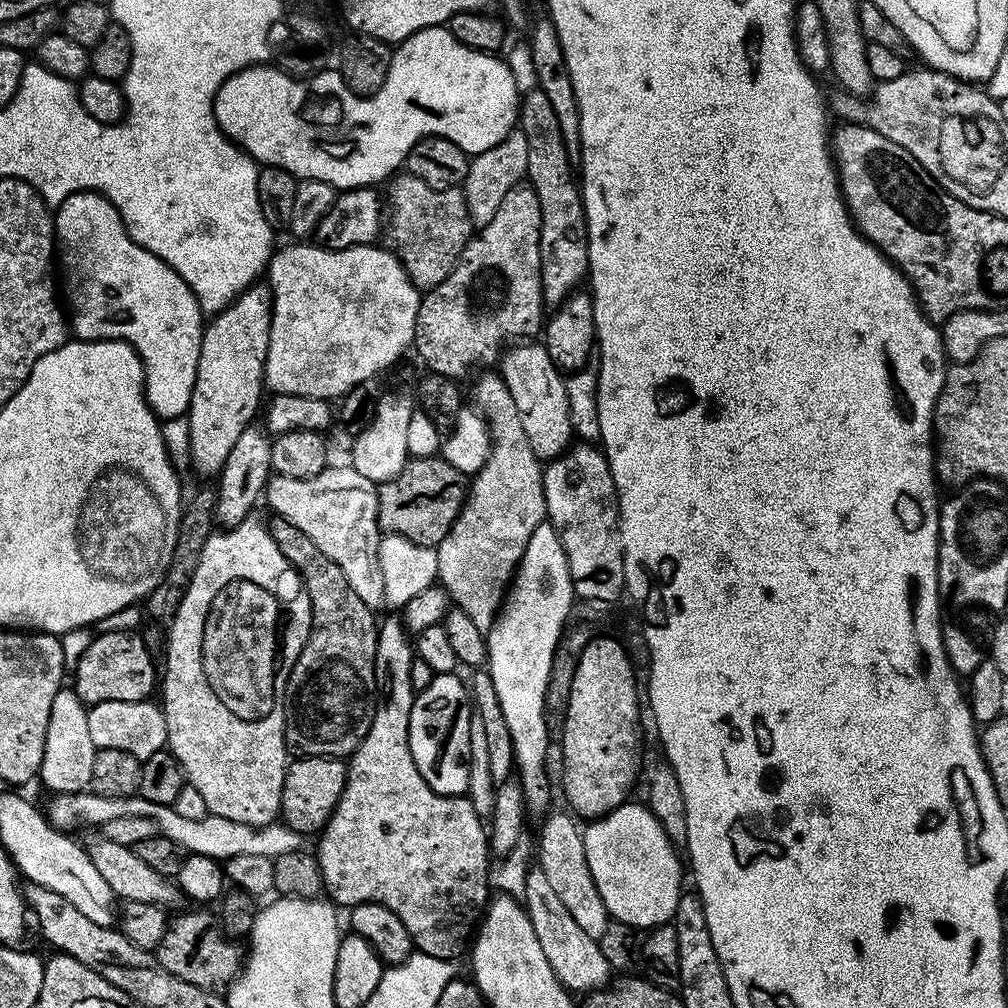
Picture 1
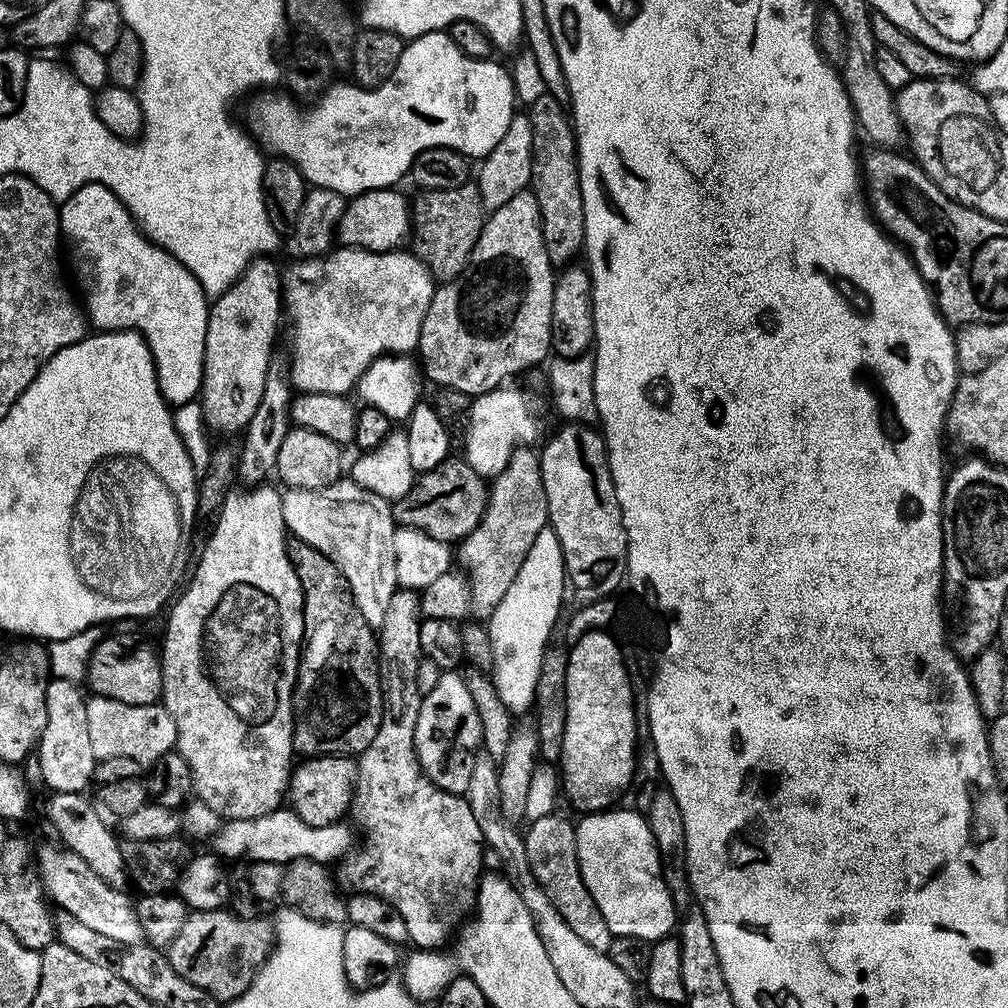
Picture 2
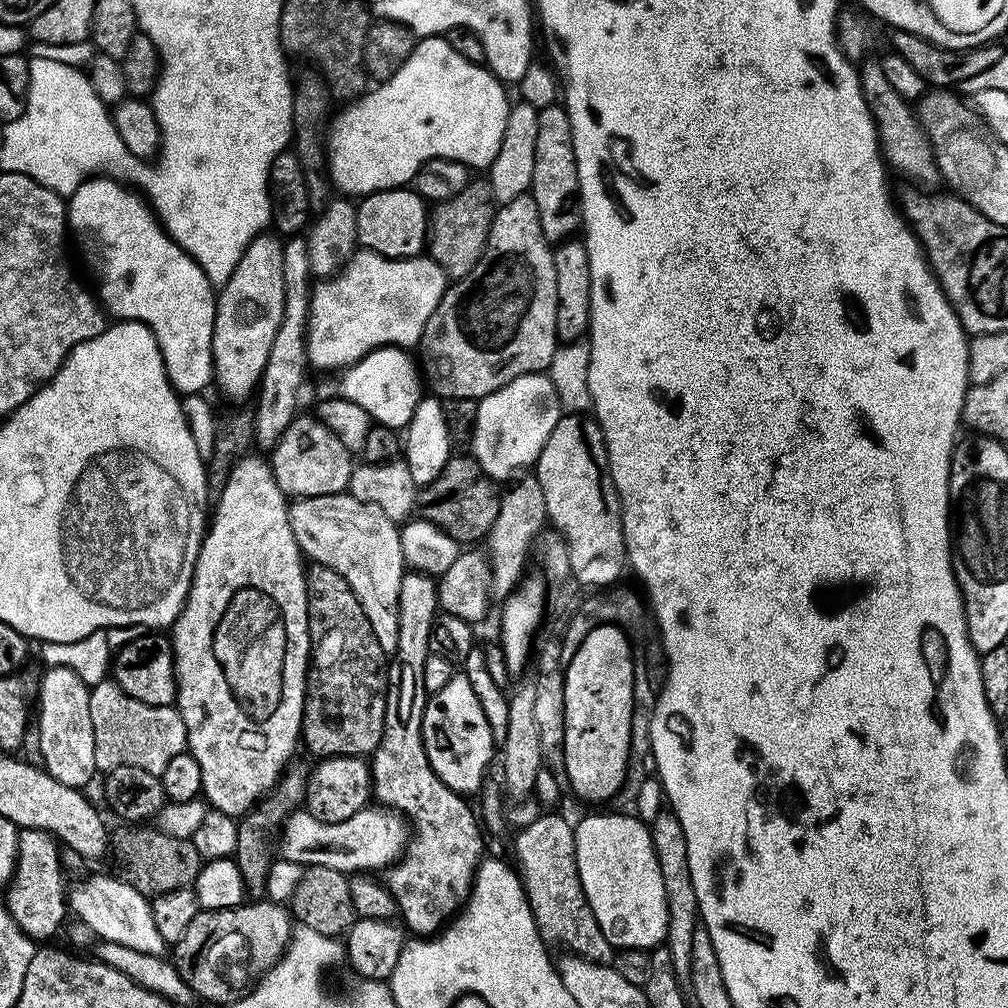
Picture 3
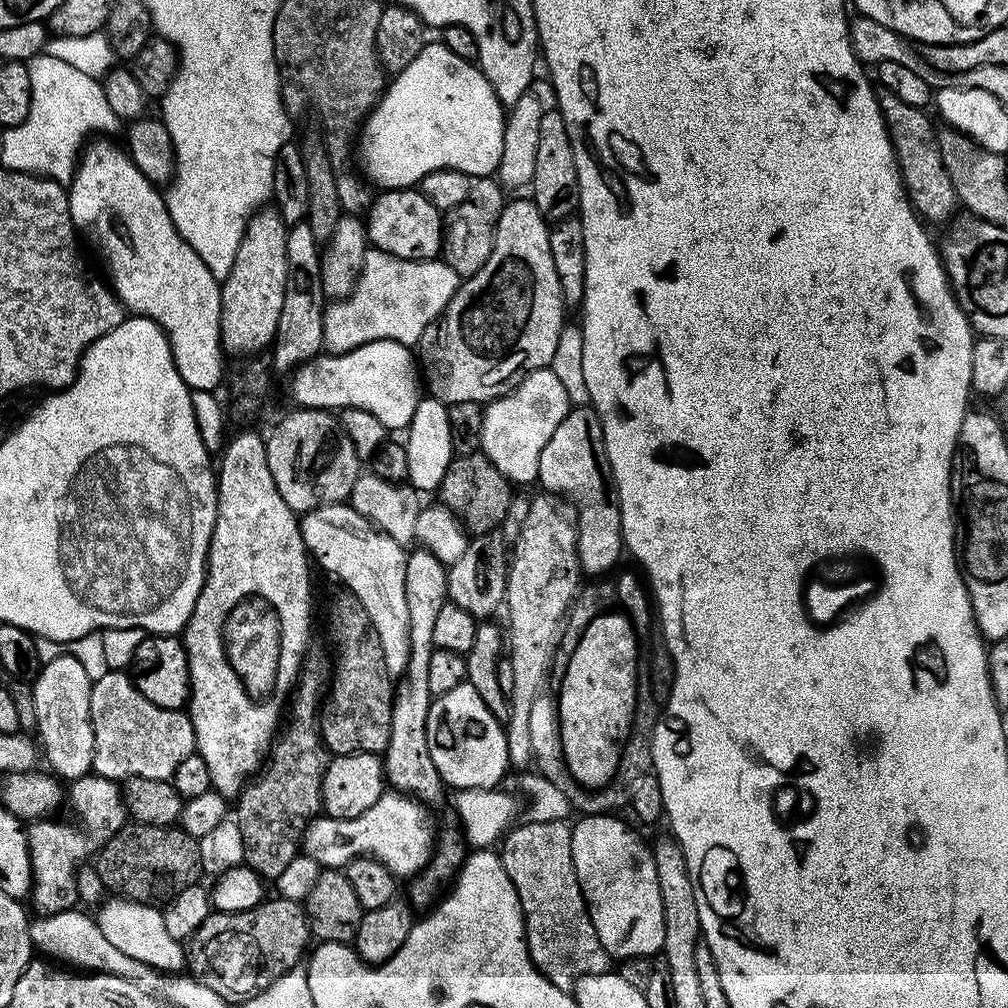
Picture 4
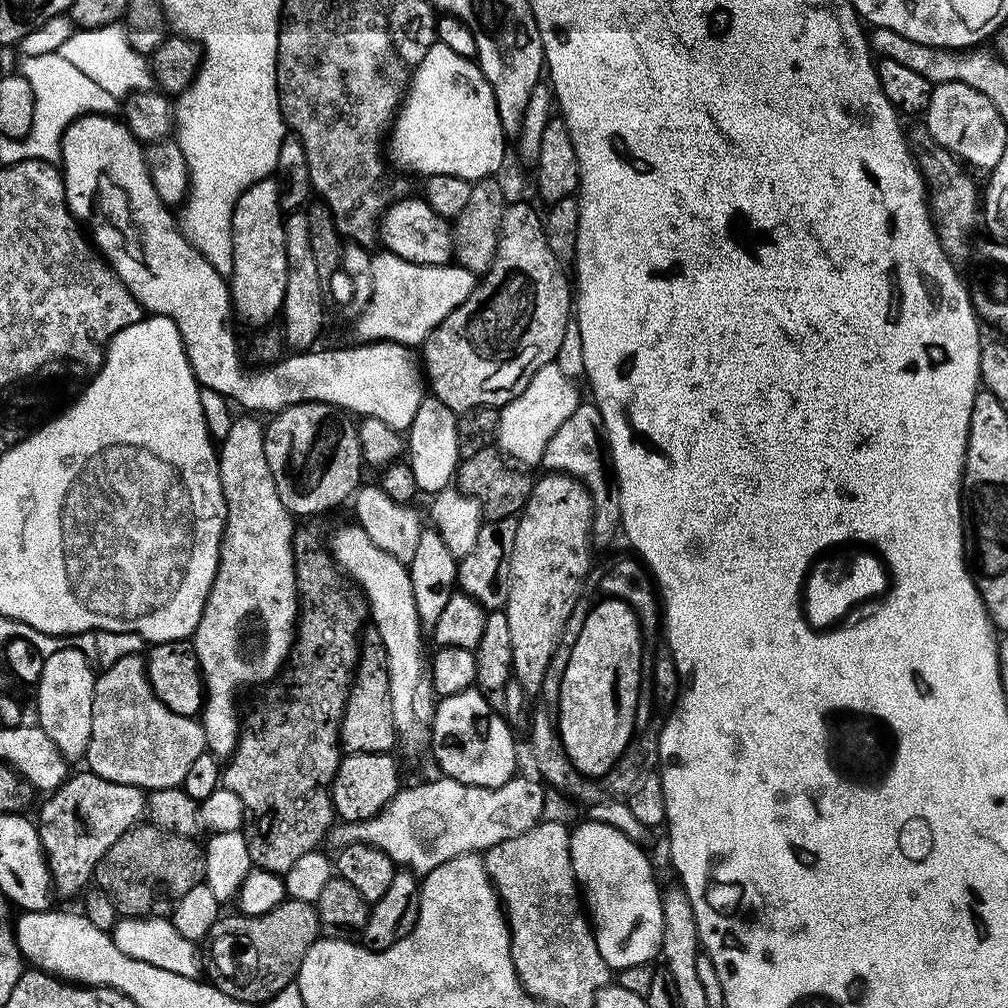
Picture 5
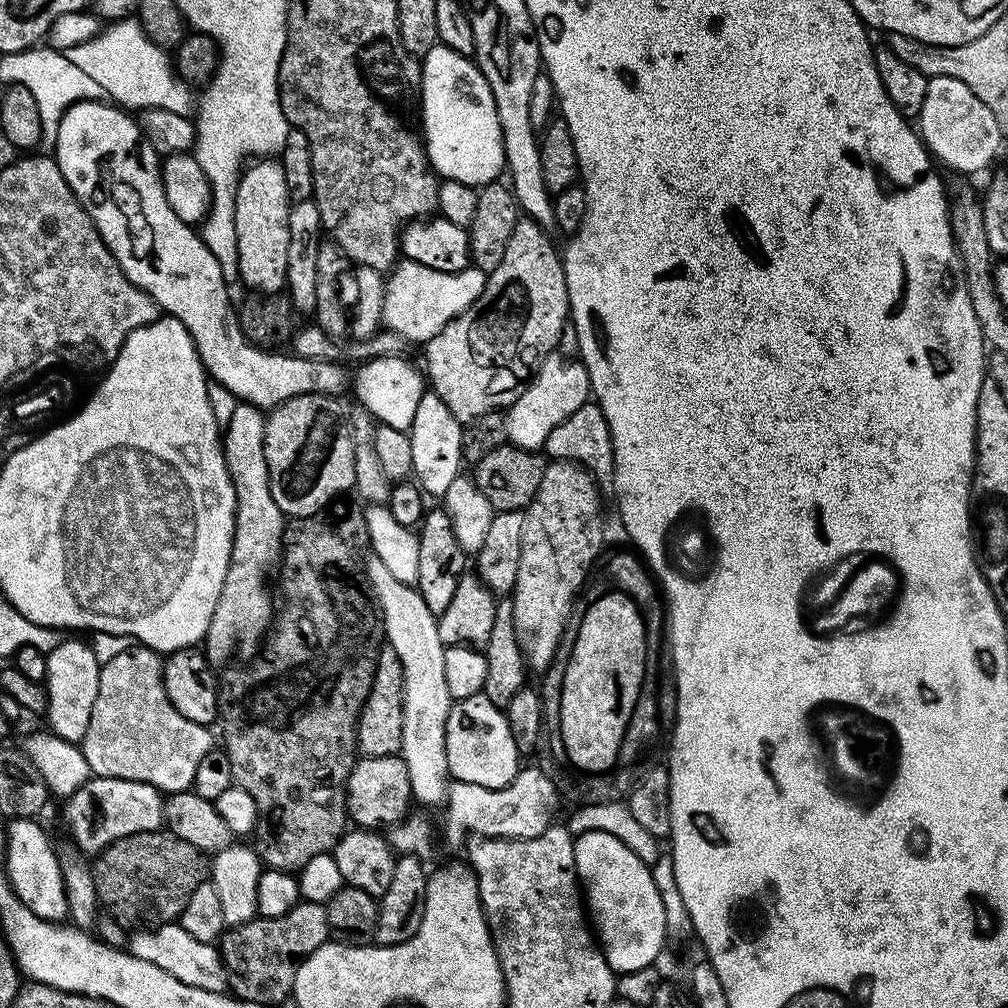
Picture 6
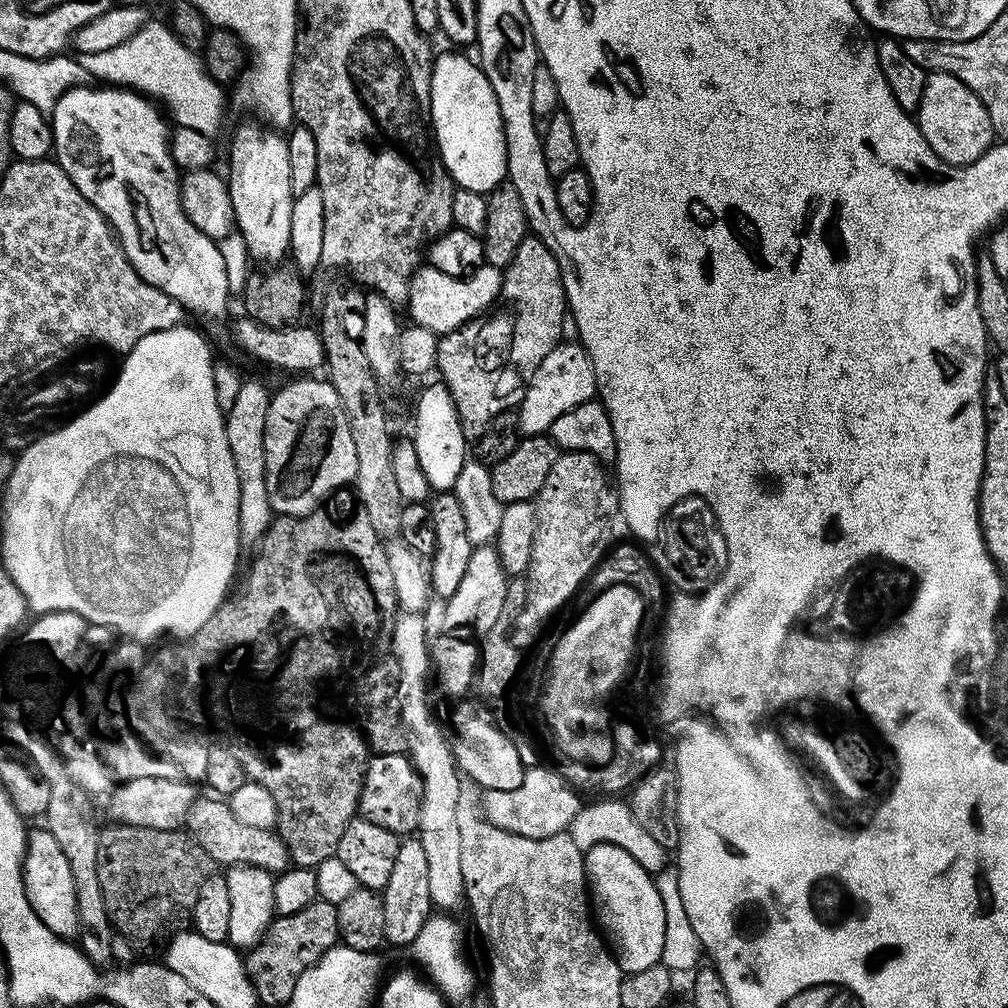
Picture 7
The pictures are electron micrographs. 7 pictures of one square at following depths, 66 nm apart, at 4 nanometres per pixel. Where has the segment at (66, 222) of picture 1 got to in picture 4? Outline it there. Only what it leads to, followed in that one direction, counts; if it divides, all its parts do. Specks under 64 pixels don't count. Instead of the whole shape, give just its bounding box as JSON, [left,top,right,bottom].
[66,140,226,392]

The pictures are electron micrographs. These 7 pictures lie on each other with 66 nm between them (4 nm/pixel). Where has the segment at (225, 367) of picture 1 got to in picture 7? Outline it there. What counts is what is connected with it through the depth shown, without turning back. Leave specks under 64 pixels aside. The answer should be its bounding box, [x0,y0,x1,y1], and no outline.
[226,126,294,266]

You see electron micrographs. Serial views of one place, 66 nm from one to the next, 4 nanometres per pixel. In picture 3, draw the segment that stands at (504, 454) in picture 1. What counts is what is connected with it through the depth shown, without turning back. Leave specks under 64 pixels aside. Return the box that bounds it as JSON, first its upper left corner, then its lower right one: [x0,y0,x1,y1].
[486,474,548,602]

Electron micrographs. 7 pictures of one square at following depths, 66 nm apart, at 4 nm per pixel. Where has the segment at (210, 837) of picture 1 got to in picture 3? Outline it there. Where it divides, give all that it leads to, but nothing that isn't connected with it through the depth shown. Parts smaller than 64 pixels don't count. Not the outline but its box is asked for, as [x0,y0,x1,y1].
[278,806,410,874]

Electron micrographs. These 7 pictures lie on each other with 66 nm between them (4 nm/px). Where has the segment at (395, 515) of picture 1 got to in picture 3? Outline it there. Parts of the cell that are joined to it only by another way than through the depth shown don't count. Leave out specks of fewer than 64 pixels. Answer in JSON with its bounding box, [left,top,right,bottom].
[416,454,501,546]

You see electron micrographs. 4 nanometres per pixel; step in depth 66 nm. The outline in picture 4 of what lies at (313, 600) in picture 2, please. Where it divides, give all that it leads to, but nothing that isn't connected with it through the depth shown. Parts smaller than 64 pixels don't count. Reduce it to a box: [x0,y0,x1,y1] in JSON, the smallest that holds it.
[318,591,394,756]

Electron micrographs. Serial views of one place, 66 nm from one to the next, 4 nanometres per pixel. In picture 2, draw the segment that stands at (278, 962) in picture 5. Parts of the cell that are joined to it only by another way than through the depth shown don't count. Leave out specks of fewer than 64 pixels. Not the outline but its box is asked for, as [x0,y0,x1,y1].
[166,908,274,1002]

